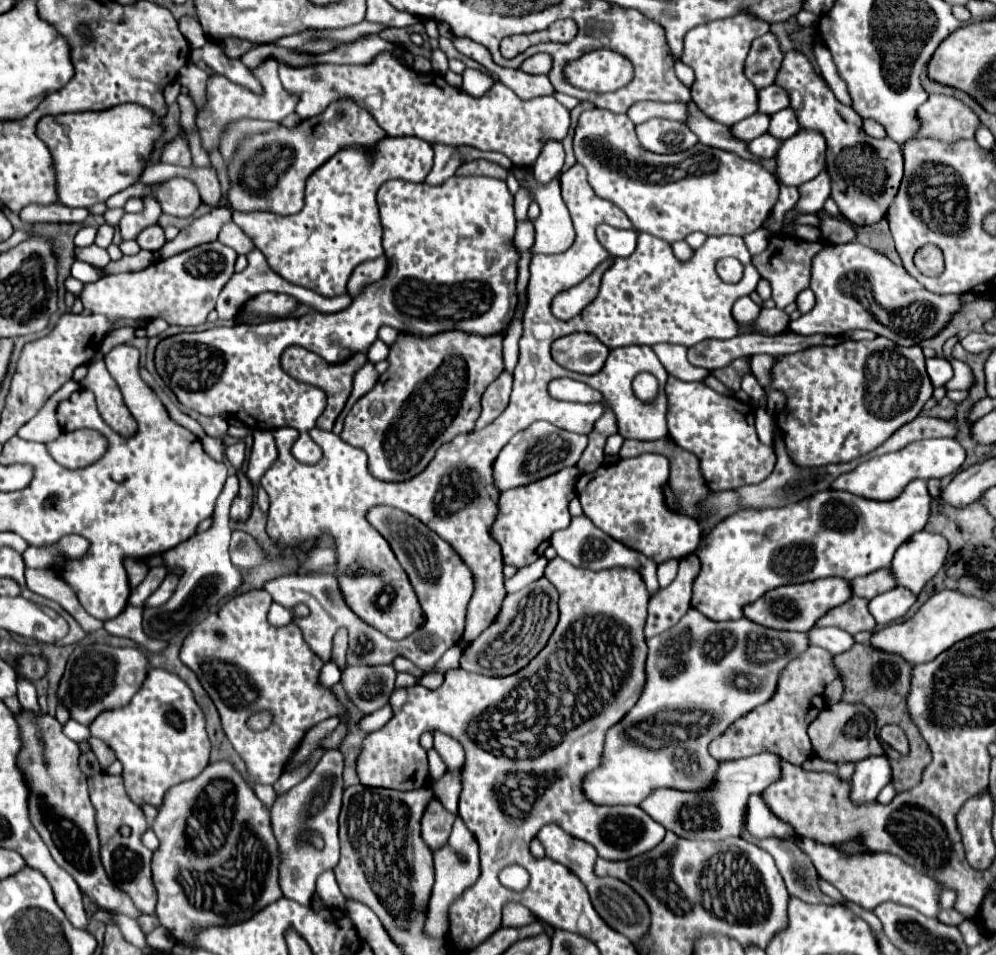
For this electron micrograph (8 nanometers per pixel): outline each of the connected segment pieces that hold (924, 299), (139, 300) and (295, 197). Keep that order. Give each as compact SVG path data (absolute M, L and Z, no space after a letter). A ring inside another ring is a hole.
M858 242L848 244L828 244L812 258L812 280L810 288L816 294L816 306L802 314L798 320L790 322L790 330L796 334L844 334L848 330L872 330L878 336L886 336L898 346L914 346L926 338L936 336L950 320L950 316L960 308L960 296L940 296L928 292L916 278L912 278L902 266L892 264L886 256L862 246Z
M208 242L208 244L200 244L192 250L186 250L178 256L166 258L166 260L158 260L152 266L140 270L140 272L128 272L128 274L116 274L116 276L102 276L96 282L84 284L82 292L80 292L80 300L84 304L84 308L92 314L102 314L108 320L134 320L134 318L154 318L154 316L162 316L168 324L178 324L178 326L200 326L206 322L208 314L214 310L216 300L220 290L224 288L224 284L230 280L230 276L234 274L234 262L236 262L236 252L224 244L216 242Z
M340 98L320 116L306 118L296 128L276 128L248 138L228 166L228 174L232 178L228 200L234 210L296 214L304 204L304 182L318 166L350 144L372 146L384 136L386 132L364 106L358 106L352 98Z

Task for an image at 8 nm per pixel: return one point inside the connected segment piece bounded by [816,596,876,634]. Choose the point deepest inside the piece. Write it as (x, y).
(853, 616)

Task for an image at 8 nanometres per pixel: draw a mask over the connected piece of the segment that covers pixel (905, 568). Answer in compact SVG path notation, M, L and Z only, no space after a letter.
M916 532L894 554L890 572L898 586L920 594L924 584L940 570L948 552L948 542L940 534Z

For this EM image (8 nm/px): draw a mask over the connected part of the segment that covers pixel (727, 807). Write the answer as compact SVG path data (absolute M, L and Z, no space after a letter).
M764 752L738 760L718 762L718 770L712 776L712 782L698 792L682 792L674 788L656 788L640 804L640 808L666 830L672 830L676 836L686 840L724 840L730 836L740 836L742 818L748 808L748 798L760 794L770 786L776 776L780 776L780 764L776 754Z

